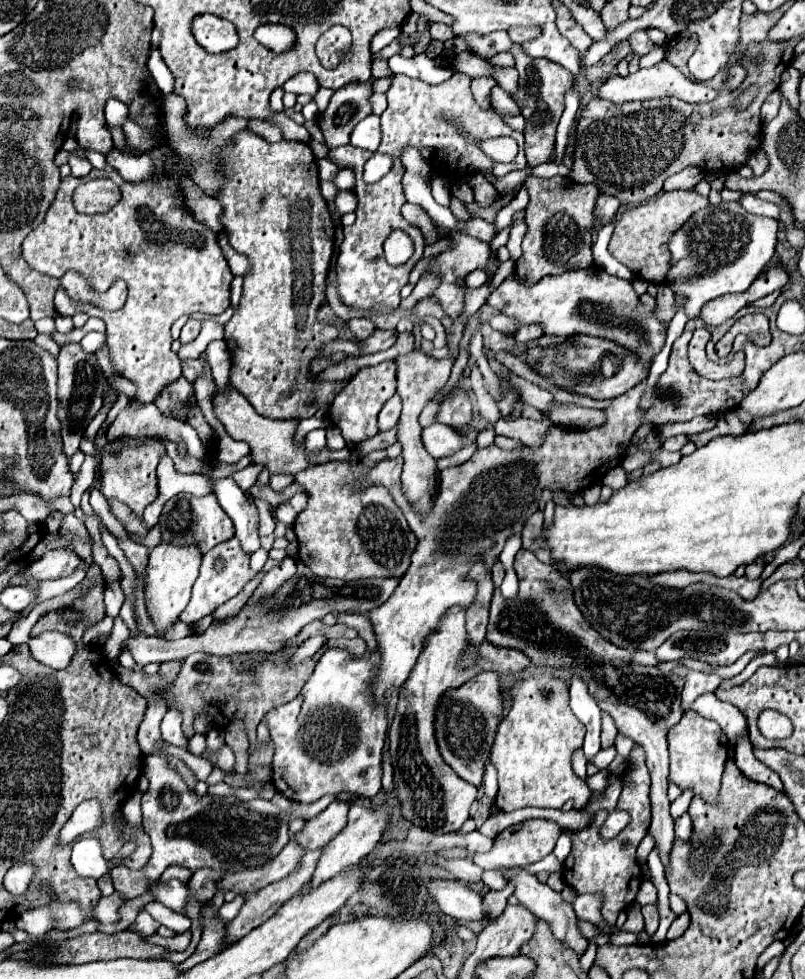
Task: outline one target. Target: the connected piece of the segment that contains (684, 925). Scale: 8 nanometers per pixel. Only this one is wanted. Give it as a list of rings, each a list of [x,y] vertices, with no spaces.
[[[688,912],[679,915],[678,918],[676,918],[674,922],[672,922],[667,932],[666,938],[668,940],[673,940],[680,937],[688,928],[689,924],[690,924],[690,915]]]

